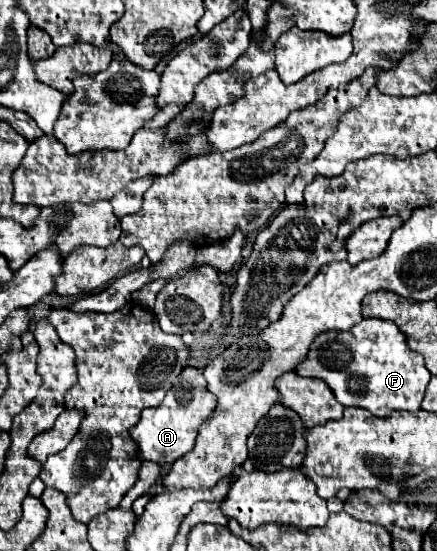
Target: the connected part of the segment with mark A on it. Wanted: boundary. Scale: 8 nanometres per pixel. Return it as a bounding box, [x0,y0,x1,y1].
[128,367,214,463]

